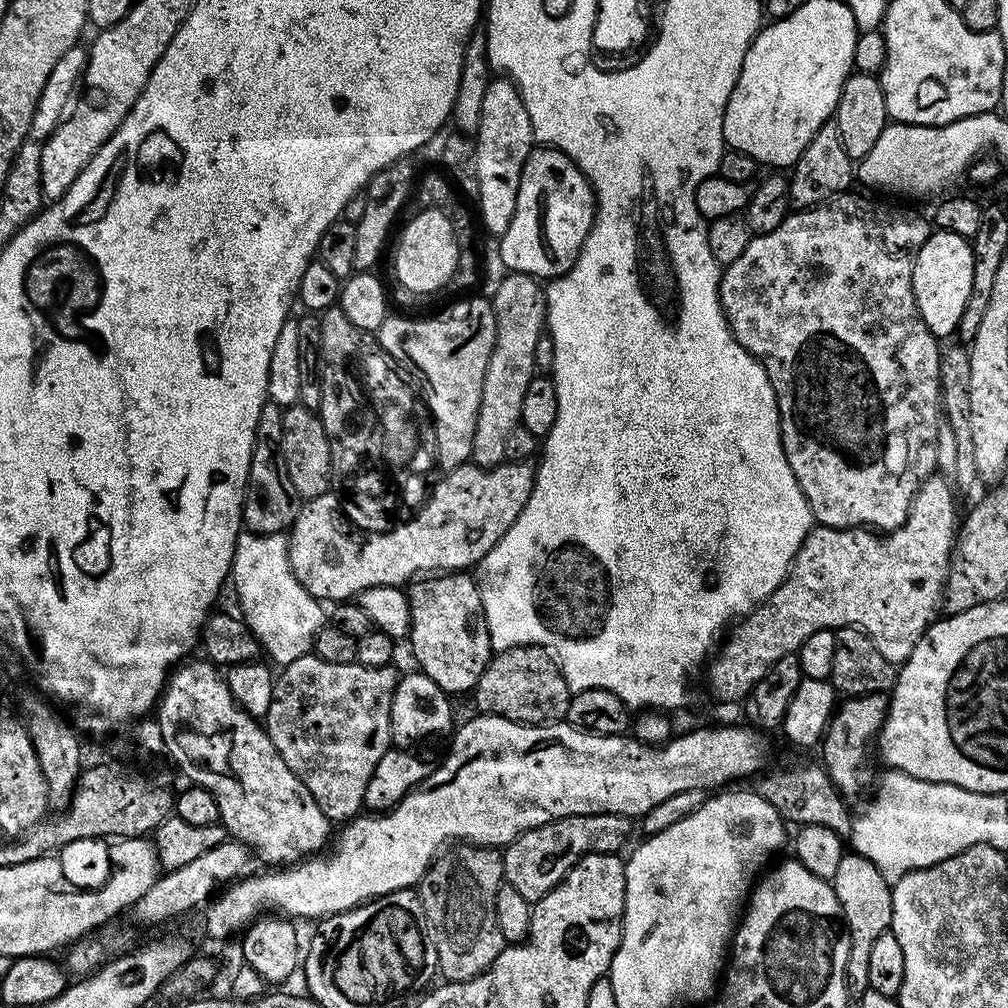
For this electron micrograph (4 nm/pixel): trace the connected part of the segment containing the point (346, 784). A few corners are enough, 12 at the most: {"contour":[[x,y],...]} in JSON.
{"contour":[[307,654],[275,677],[270,742],[330,822],[393,747],[398,672]]}

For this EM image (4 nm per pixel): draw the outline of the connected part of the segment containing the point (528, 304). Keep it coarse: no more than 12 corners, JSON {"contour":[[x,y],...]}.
{"contour":[[508,272],[490,296],[496,341],[471,463],[505,463],[537,375],[544,288]]}

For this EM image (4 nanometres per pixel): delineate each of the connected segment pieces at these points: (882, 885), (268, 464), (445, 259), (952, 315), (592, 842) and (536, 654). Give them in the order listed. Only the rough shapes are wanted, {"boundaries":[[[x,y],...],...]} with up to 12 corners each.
{"boundaries":[[[846,854],[832,889],[850,938],[844,981],[859,1002],[870,949],[892,926],[892,884]],[[281,405],[258,414],[243,527],[287,533],[302,497],[280,454]],[[424,208],[400,232],[396,280],[436,292],[460,267],[454,226]],[[933,231],[914,262],[922,322],[956,332],[973,282],[971,243]],[[578,814],[503,849],[504,879],[537,904],[586,854],[619,853],[632,824]],[[547,648],[493,655],[475,711],[554,724],[573,698]]]}

